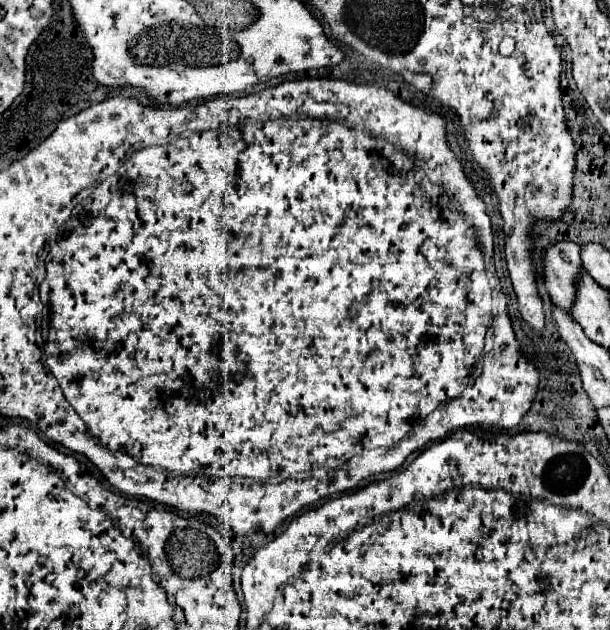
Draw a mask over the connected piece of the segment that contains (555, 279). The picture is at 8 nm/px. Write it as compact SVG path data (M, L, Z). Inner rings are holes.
M559 241L543 255L543 283L547 293L559 307L571 309L571 293L575 293L575 273L581 269L579 245Z

